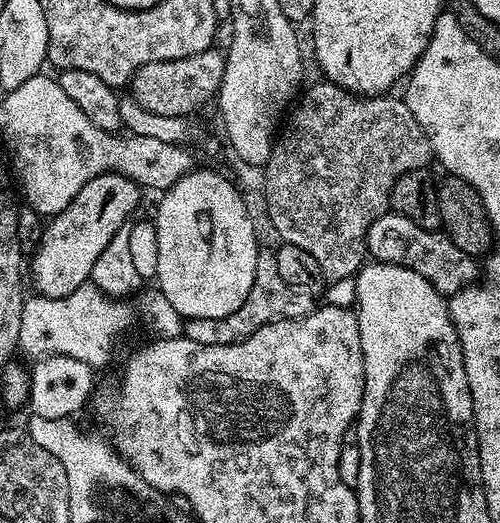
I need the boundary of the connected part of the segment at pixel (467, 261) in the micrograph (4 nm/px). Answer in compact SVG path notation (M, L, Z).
M387 212L367 228L365 249L368 257L375 262L386 262L396 266L411 268L419 272L439 293L452 296L467 286L472 286L479 278L479 262L476 257L464 254L443 232L419 228L411 224L407 216Z

